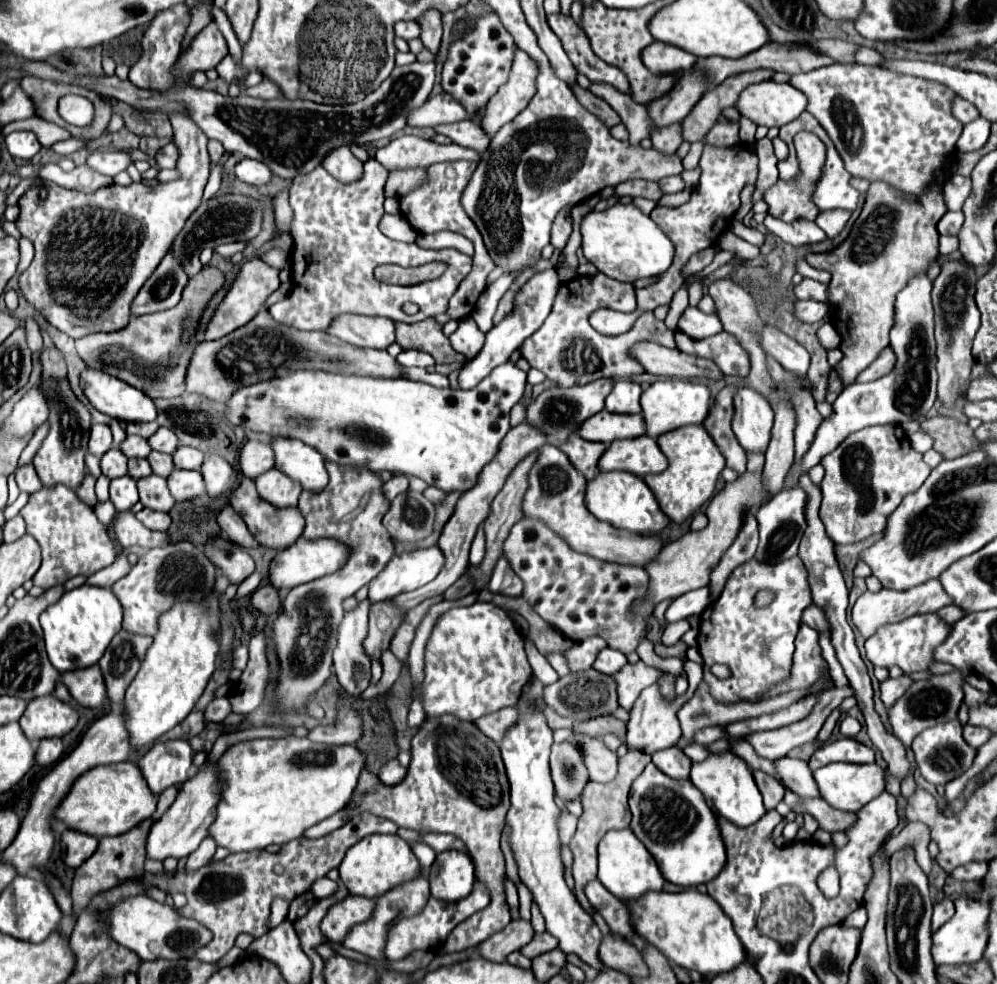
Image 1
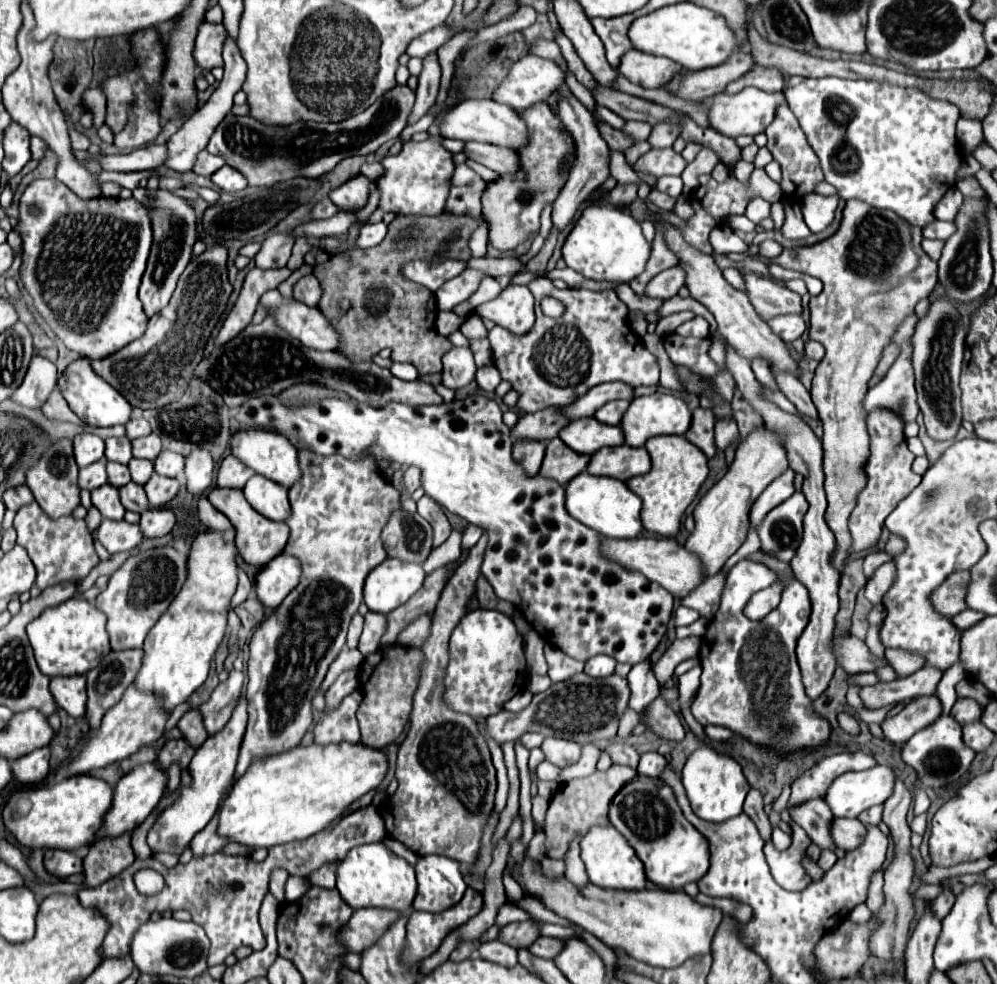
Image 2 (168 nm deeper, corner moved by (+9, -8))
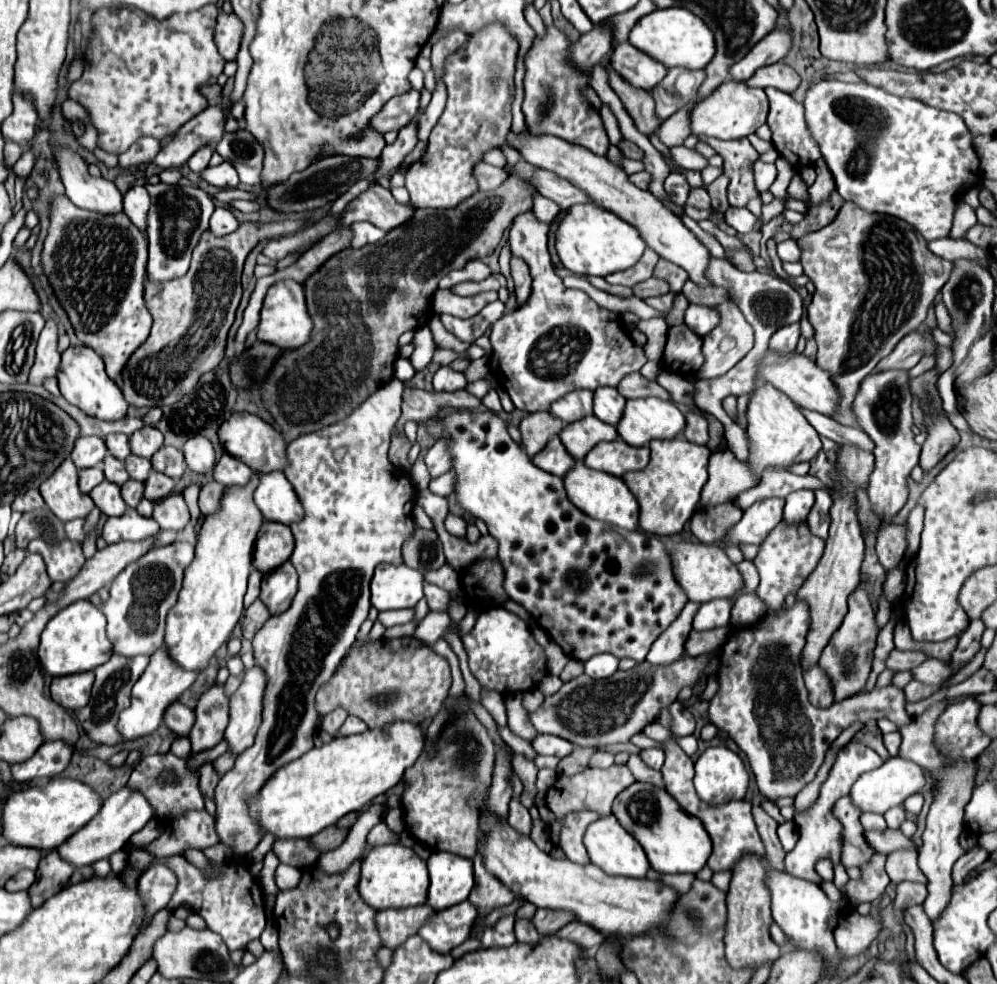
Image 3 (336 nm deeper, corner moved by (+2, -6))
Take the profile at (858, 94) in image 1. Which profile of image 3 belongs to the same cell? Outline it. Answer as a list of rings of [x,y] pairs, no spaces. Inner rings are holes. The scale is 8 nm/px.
[[[821,80],[821,82],[813,84],[805,92],[803,106],[805,106],[805,122],[807,122],[807,128],[809,128],[811,136],[815,138],[815,142],[819,144],[821,156],[825,158],[825,162],[827,162],[833,178],[835,178],[837,192],[843,196],[843,200],[851,200],[857,206],[861,206],[865,210],[871,210],[871,212],[881,212],[881,214],[897,216],[897,218],[909,222],[911,226],[915,226],[915,230],[919,230],[925,240],[937,240],[937,238],[949,236],[951,222],[953,222],[953,206],[955,206],[957,196],[963,190],[967,190],[969,184],[973,188],[979,182],[979,158],[977,158],[977,154],[975,154],[975,150],[971,146],[971,132],[969,132],[969,128],[965,126],[965,122],[957,114],[945,112],[945,110],[939,110],[939,108],[933,108],[933,106],[927,106],[927,104],[915,100],[915,98],[899,98],[899,96],[889,94],[883,88],[871,86],[867,82],[849,84],[849,82],[837,82],[837,80]]]

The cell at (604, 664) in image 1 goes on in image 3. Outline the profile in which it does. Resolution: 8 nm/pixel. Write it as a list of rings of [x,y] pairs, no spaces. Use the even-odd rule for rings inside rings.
[[[597,654],[585,662],[585,674],[591,678],[609,678],[615,674],[619,660],[613,654]]]

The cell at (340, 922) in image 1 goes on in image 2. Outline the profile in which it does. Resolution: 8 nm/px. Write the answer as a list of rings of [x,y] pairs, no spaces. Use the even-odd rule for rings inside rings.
[[[384,908],[354,910],[350,922],[340,930],[340,940],[350,952],[364,952],[398,916],[402,916],[402,912]]]

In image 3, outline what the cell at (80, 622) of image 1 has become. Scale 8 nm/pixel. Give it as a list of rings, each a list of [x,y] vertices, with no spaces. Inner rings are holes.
[[[89,600],[73,602],[65,610],[57,612],[45,626],[39,644],[39,660],[47,674],[67,676],[77,672],[89,672],[105,664],[113,654],[113,642],[105,634],[105,616]]]

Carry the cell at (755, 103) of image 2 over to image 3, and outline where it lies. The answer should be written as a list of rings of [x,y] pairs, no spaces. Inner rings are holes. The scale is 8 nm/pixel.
[[[723,82],[709,98],[705,98],[705,102],[697,102],[697,106],[693,108],[693,134],[715,136],[721,140],[747,138],[765,124],[767,112],[769,100],[763,88],[749,88],[745,86],[745,82]]]

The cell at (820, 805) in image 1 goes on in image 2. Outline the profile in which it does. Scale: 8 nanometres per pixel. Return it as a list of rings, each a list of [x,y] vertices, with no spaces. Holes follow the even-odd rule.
[[[834,818],[832,822],[832,838],[838,848],[844,852],[850,852],[862,844],[866,836],[866,826],[858,820],[846,820],[846,818]]]

